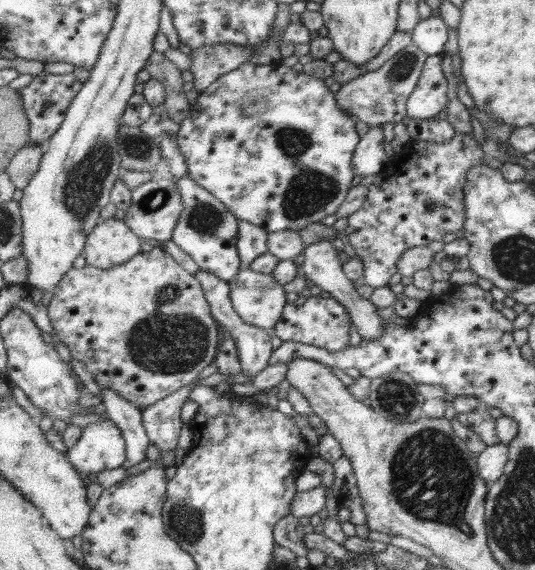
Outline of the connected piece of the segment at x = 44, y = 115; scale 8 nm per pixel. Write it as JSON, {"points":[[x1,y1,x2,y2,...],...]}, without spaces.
{"points":[[41,73,31,81,30,85,19,89,24,106,24,113,30,125,30,144,44,147,51,136,59,129,61,122,64,121,66,112,71,106,71,101,77,96,82,87,73,74,51,75]]}

